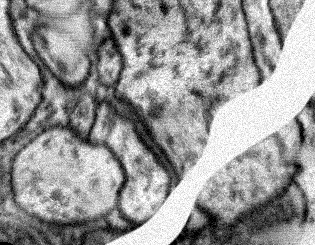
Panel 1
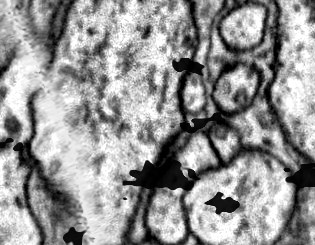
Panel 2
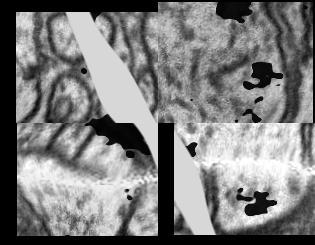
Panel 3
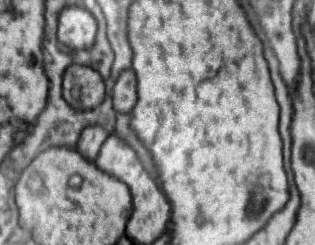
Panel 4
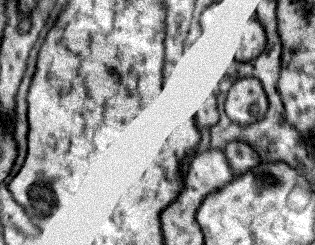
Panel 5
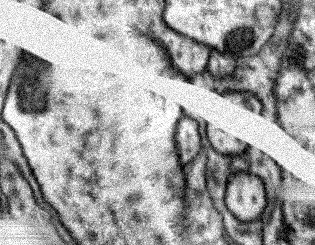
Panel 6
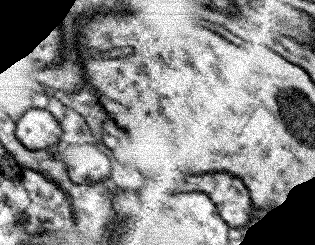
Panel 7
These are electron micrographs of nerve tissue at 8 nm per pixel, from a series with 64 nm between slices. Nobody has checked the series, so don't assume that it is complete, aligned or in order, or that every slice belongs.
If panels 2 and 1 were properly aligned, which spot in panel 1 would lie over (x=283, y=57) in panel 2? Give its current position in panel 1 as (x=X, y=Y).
(x=3, y=23)

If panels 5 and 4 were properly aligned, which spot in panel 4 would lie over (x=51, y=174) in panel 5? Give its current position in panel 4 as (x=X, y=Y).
(x=252, y=182)

